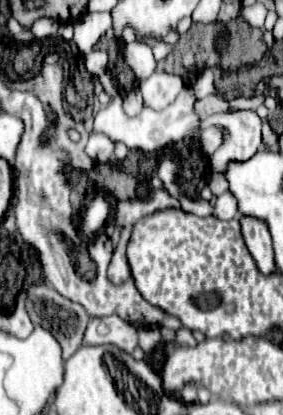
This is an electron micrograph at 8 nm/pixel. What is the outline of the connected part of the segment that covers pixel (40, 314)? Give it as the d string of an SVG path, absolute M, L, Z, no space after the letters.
M39 284L29 288L27 310L35 324L41 324L59 340L63 360L69 360L71 354L81 346L89 322L83 306L69 302L49 284Z

